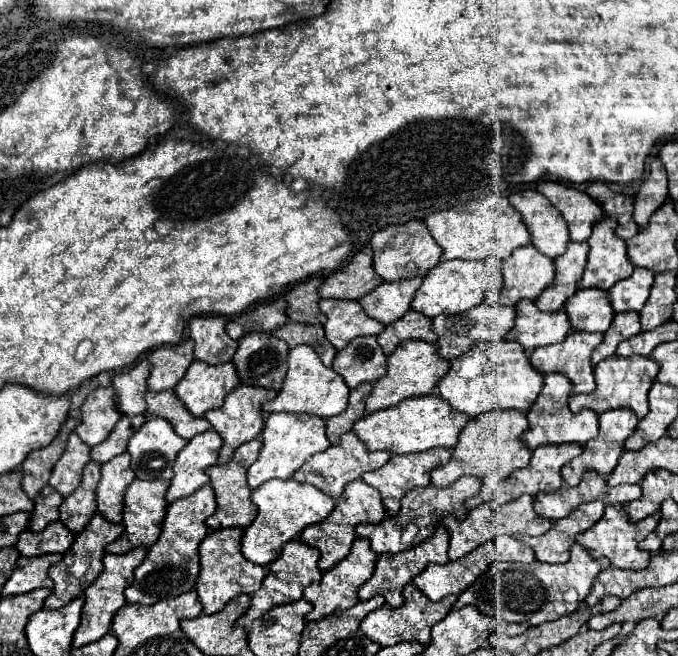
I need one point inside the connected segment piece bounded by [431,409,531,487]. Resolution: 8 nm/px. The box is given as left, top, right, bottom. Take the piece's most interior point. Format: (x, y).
(491, 442)

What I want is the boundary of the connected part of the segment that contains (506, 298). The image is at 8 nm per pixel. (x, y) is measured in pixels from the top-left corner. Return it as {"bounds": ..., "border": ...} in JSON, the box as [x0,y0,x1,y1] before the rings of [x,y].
{"bounds":[501,245,555,305],"border":[[[527,245],[515,249],[503,261],[505,287],[501,305],[517,305],[521,299],[537,299],[543,289],[555,279],[555,259]]]}

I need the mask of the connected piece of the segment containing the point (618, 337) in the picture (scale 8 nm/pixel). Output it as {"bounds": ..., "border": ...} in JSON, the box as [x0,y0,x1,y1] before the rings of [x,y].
{"bounds":[591,311,641,365],"border":[[[625,311],[625,313],[617,313],[609,331],[605,331],[605,339],[601,341],[601,345],[593,351],[591,355],[591,363],[597,365],[599,361],[607,359],[609,355],[615,353],[617,345],[633,335],[637,335],[641,331],[641,323],[639,323],[639,313],[633,311]]]}

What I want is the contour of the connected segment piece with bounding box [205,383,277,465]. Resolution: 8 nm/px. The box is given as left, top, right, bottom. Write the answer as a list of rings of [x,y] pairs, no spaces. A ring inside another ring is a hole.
[[[241,383],[237,389],[233,389],[227,397],[225,397],[225,403],[223,407],[219,409],[213,409],[209,413],[205,413],[205,419],[213,425],[213,429],[223,437],[223,447],[219,451],[219,461],[221,465],[225,465],[227,461],[231,461],[233,453],[237,447],[241,447],[243,443],[251,441],[251,439],[257,439],[263,425],[265,425],[265,419],[263,419],[263,403],[265,401],[271,401],[273,397],[277,395],[275,389],[265,389],[265,387],[251,387],[251,385],[245,385]]]

